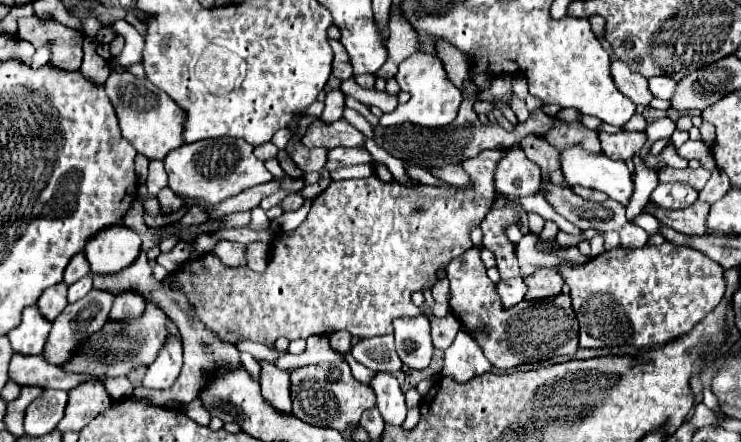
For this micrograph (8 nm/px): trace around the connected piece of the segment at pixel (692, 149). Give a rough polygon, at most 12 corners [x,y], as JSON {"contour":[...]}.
{"contour":[[690,139],[678,149],[684,159],[698,159],[702,169],[716,171],[714,157],[702,141]]}

